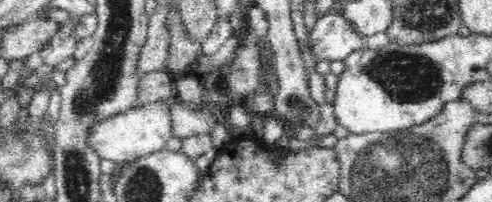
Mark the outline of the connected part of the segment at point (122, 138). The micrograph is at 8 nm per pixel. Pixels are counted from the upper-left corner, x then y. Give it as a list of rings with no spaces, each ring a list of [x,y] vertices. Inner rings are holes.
[[[158,98],[106,119],[94,127],[95,148],[103,159],[109,159],[120,167],[131,160],[166,150],[168,143],[176,137],[171,107],[169,98]]]

